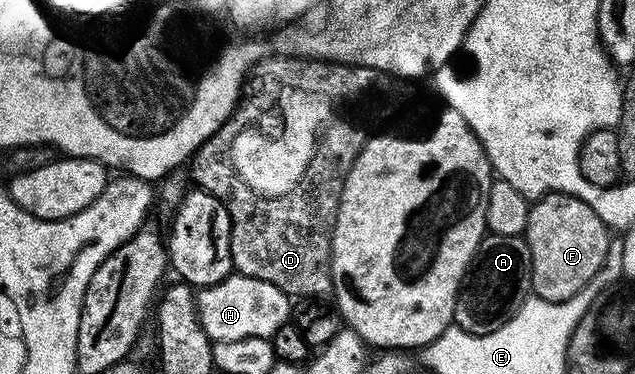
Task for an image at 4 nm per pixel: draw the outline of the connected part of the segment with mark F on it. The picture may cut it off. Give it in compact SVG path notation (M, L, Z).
M547 194L536 200L536 202L534 202L529 208L527 229L523 236L527 241L527 249L531 249L531 281L533 282L532 294L542 298L543 301L549 302L563 302L567 301L569 297L574 297L575 293L578 293L579 289L583 288L583 285L585 285L587 281L590 281L591 277L594 277L595 273L598 273L601 267L606 266L608 259L605 258L609 255L609 236L611 236L611 231L608 227L606 227L604 221L602 221L598 214L591 209L590 205L576 199L575 196Z

